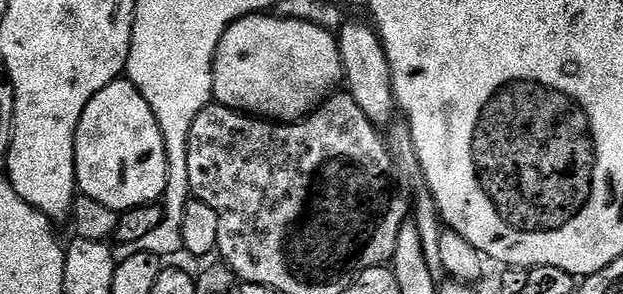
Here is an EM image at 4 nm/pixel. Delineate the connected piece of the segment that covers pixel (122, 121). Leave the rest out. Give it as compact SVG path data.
M120 79L109 83L85 107L75 136L75 184L78 192L116 211L136 209L158 202L167 186L167 156L163 142L163 126L157 123L149 103L133 82Z

